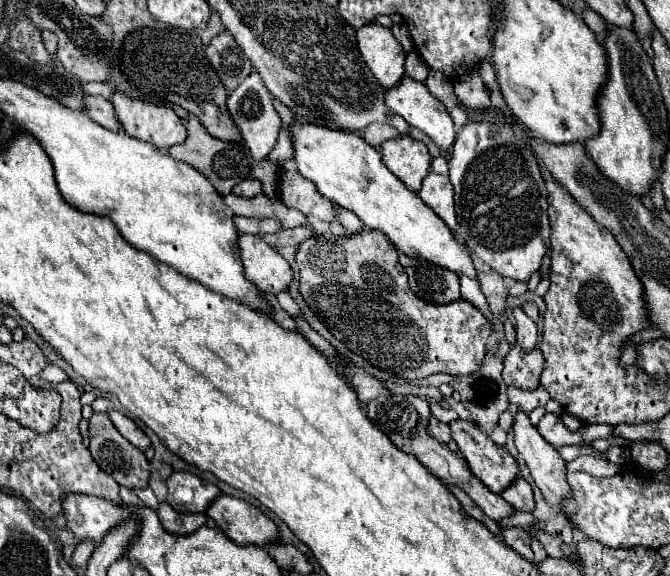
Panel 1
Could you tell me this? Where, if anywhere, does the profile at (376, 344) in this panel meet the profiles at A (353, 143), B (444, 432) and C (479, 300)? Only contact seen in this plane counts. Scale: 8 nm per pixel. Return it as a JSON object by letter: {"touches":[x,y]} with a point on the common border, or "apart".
{"A":{"touches":[385,236]},"B":"apart","C":{"touches":[477,308]}}

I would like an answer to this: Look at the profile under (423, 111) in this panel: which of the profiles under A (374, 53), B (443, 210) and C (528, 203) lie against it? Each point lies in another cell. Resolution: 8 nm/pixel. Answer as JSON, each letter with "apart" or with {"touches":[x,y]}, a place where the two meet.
{"A":{"touches":[396,84]},"B":"apart","C":{"touches":[454,139]}}

